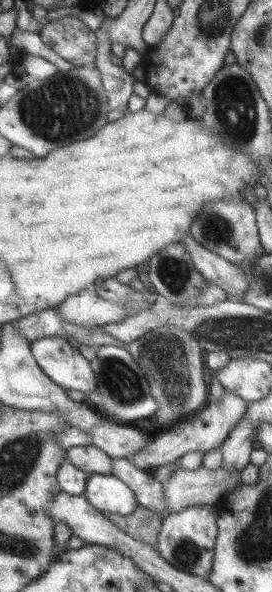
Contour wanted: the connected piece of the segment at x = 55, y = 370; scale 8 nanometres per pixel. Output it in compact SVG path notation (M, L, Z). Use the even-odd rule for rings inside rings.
M60 336L43 337L33 341L29 344L29 350L40 370L54 384L58 384L58 386L66 390L79 390L86 395L92 390L96 392L96 378L92 374L89 361Z

